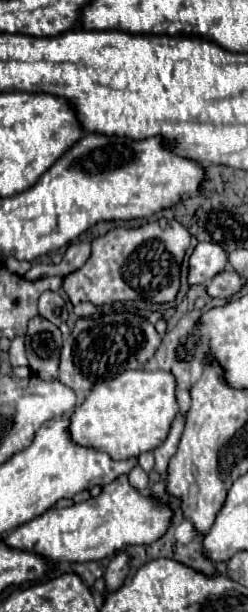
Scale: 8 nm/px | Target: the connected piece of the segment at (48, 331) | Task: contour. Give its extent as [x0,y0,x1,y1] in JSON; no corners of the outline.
[25,317,61,381]

